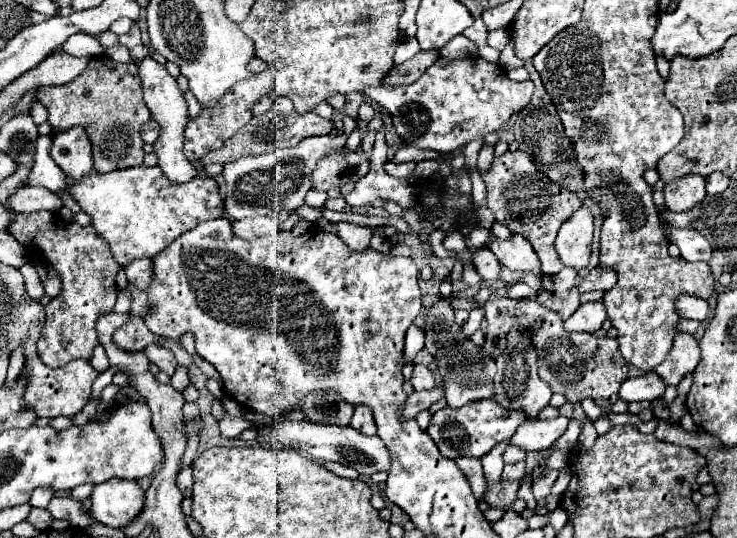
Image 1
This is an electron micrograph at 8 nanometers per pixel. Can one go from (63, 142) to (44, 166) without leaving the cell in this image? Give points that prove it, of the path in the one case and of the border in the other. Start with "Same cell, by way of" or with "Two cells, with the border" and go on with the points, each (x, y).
Two cells, with the border (51, 135), (52, 144), (50, 147), (49, 154), (51, 155), (51, 158), (57, 163), (57, 166), (64, 172), (64, 175), (66, 176)

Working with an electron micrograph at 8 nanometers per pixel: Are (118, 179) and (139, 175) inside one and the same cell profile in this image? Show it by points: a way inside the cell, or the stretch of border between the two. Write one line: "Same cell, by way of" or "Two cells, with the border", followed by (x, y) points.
Same cell, by way of (129, 174)

